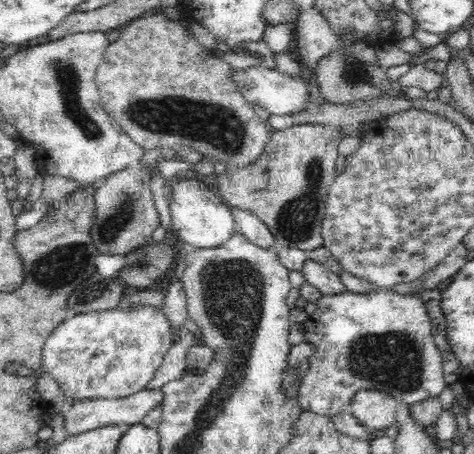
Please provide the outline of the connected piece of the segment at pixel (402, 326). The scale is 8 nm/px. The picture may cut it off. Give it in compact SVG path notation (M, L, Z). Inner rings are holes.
M375 289L366 294L354 294L340 293L333 295L322 295L315 301L316 310L313 314L308 315L308 318L303 321L304 325L304 341L314 345L314 354L308 357L310 361L310 367L305 372L303 379L297 392L298 404L303 411L312 411L320 416L329 417L344 410L349 410L352 402L352 397L362 389L366 390L378 390L393 396L398 403L410 404L416 402L422 402L426 398L436 398L440 396L440 392L444 390L447 385L443 375L443 362L442 352L436 347L436 341L434 341L433 329L430 322L429 314L426 312L426 307L422 304L421 298L414 296L413 294L398 294L393 290Z

